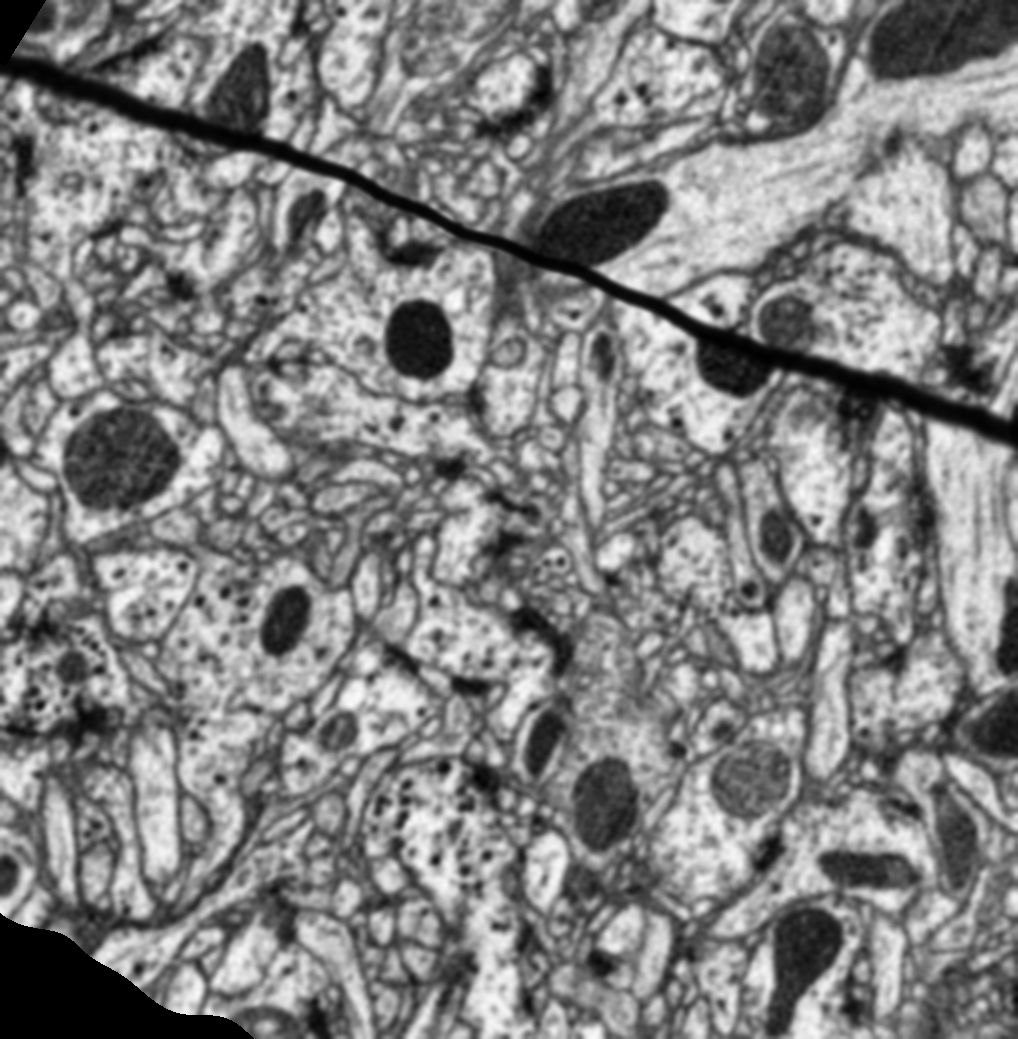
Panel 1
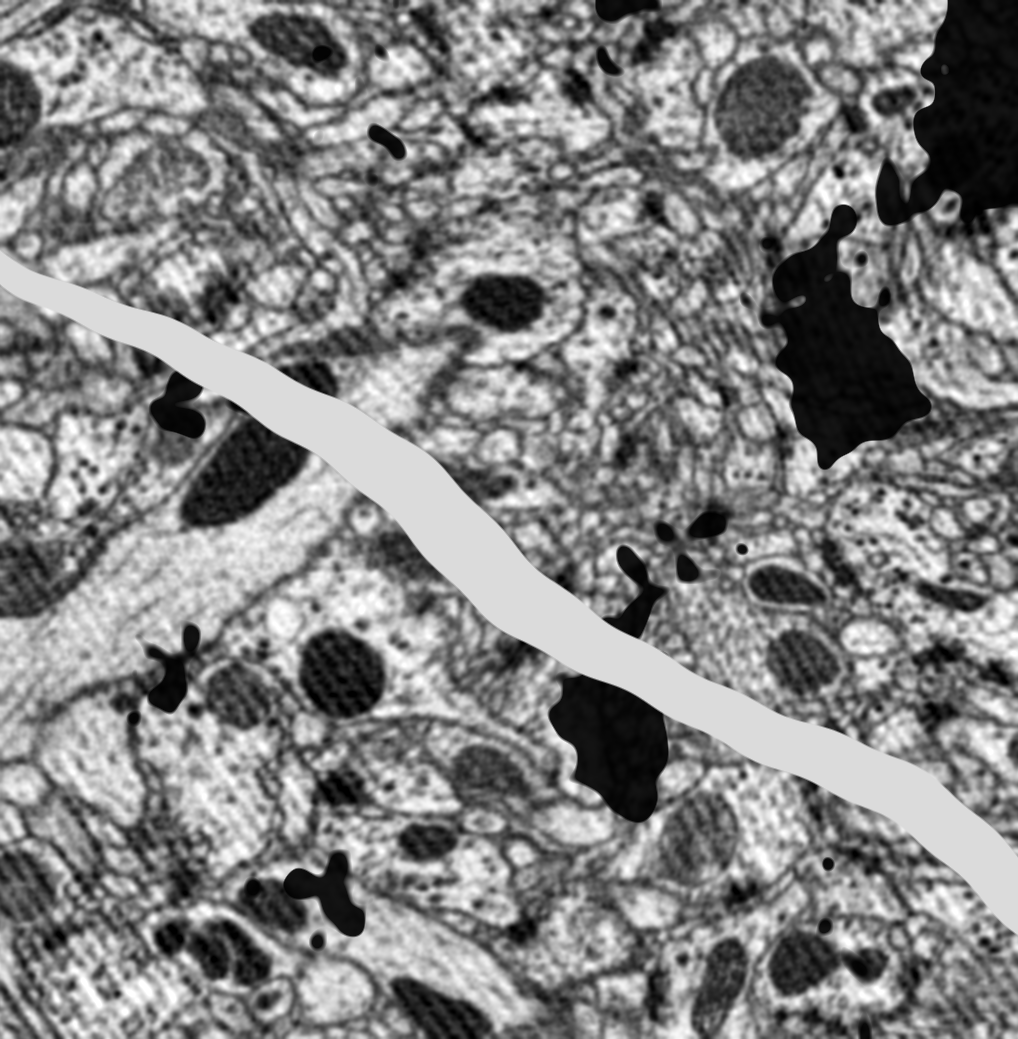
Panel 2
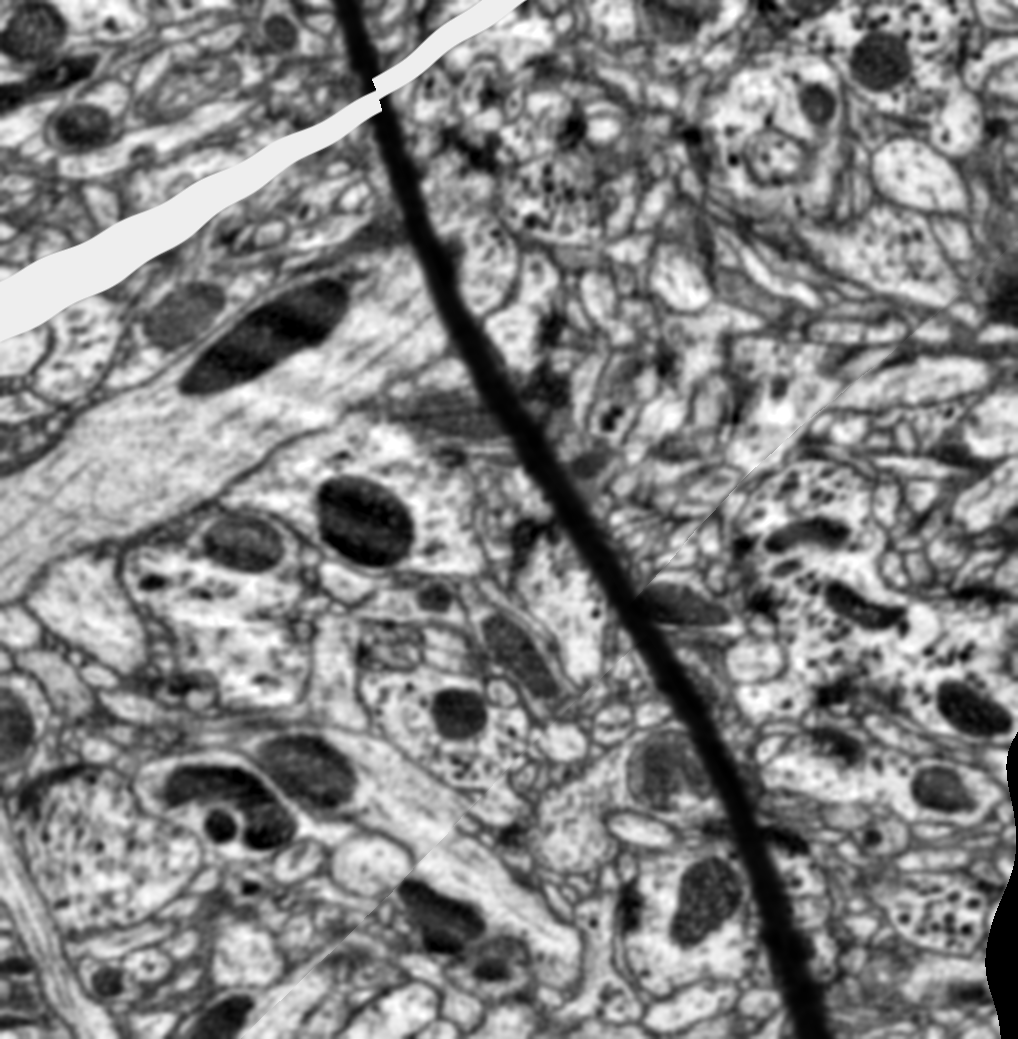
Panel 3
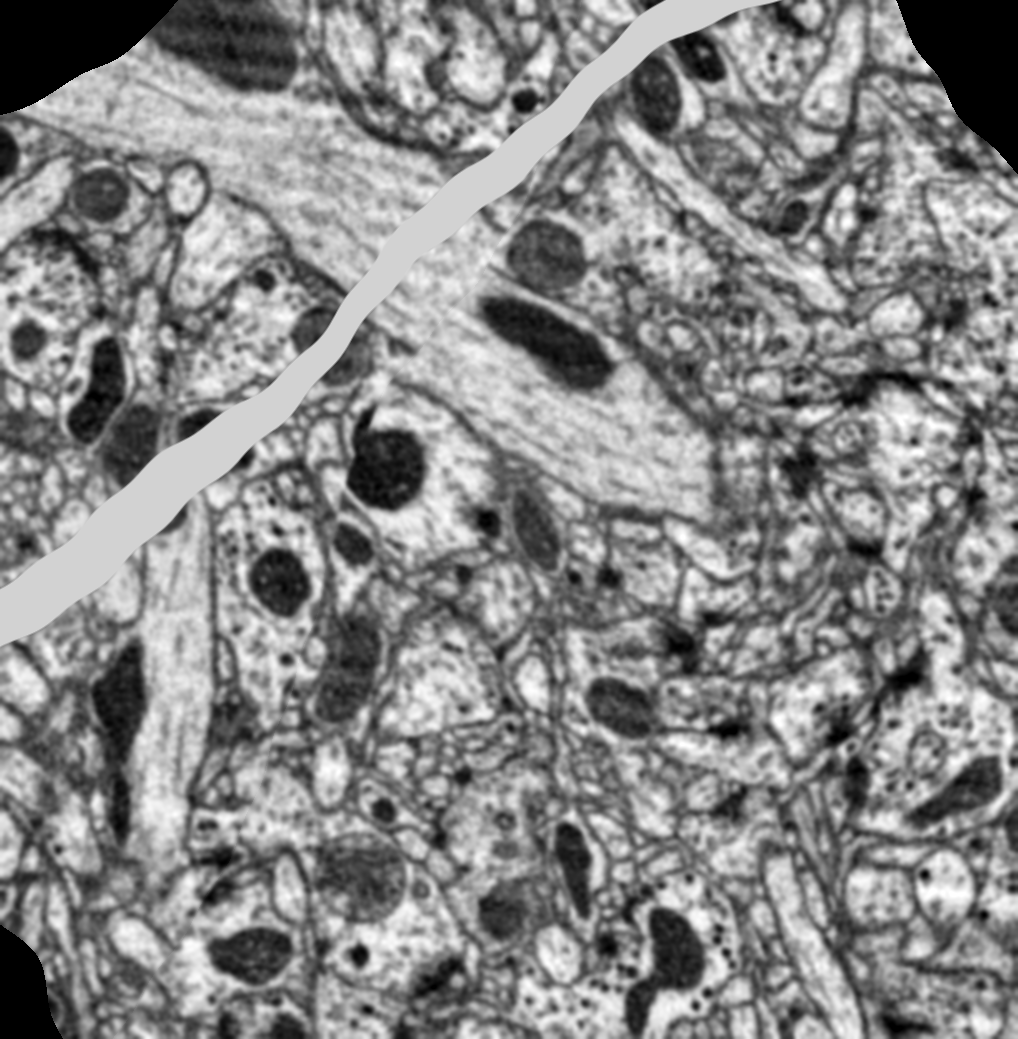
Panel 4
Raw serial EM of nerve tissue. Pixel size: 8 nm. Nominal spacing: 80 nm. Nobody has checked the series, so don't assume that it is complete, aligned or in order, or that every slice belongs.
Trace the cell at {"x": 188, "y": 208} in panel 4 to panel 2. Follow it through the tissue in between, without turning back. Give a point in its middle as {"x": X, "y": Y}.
{"x": 23, "y": 785}

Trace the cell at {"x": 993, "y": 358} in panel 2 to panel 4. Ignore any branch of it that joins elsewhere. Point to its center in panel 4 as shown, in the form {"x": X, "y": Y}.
{"x": 919, "y": 942}

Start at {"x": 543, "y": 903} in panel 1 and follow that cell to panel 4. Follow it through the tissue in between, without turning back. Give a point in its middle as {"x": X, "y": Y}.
{"x": 559, "y": 950}

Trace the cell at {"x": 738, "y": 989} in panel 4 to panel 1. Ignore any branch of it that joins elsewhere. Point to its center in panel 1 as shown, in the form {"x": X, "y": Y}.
{"x": 390, "y": 876}

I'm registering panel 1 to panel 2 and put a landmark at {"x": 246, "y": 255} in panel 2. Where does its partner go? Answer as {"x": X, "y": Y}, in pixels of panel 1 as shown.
{"x": 460, "y": 138}

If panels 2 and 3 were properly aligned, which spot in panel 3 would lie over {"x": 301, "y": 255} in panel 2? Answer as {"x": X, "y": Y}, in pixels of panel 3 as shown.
{"x": 342, "y": 166}

